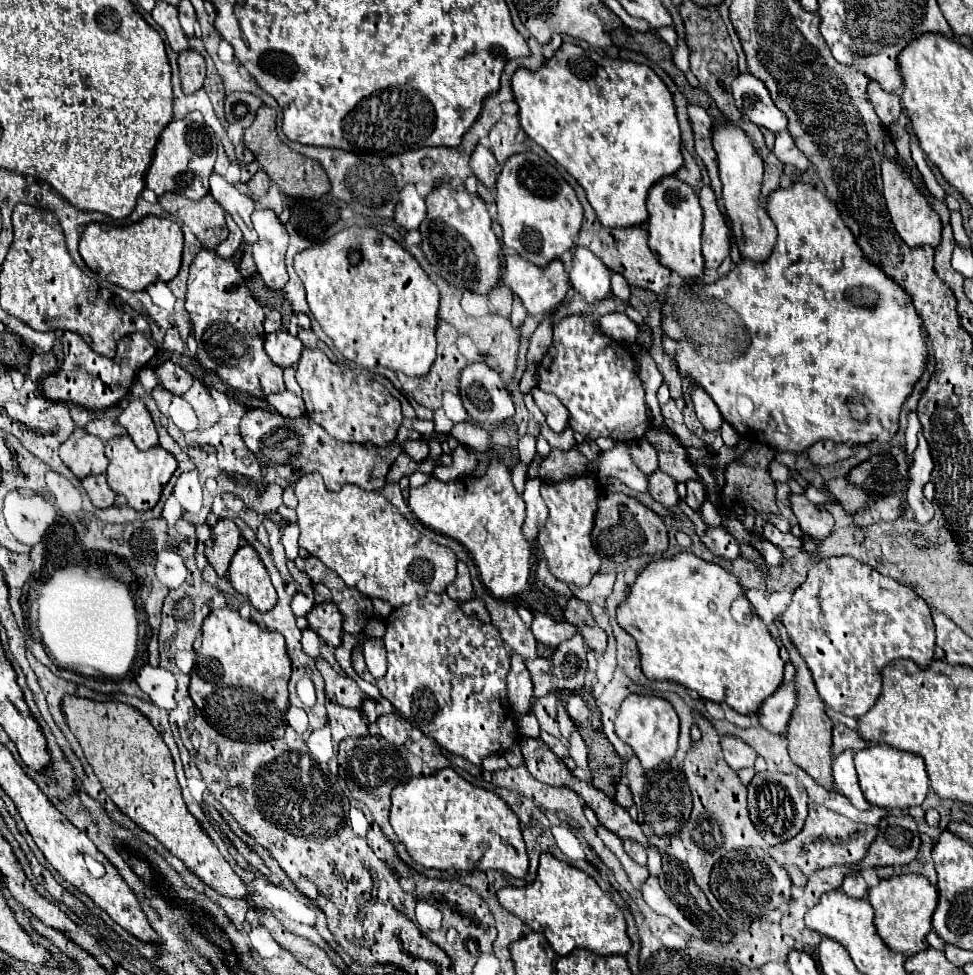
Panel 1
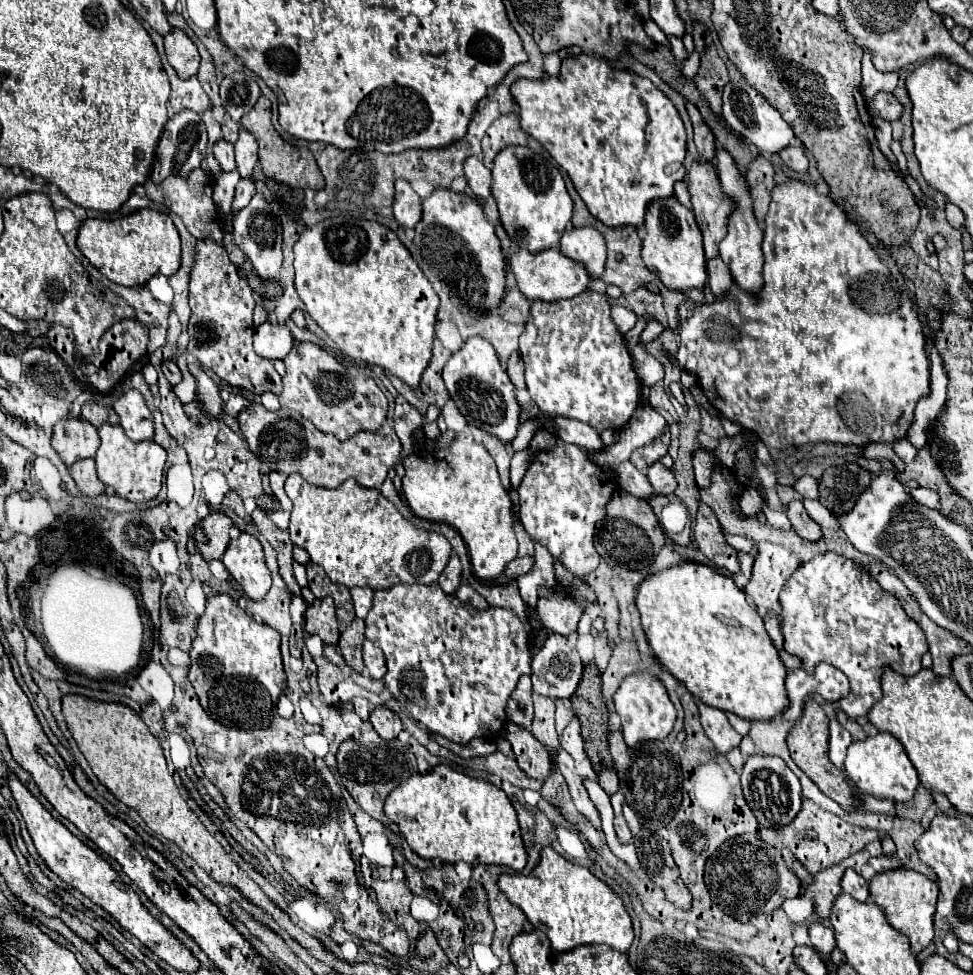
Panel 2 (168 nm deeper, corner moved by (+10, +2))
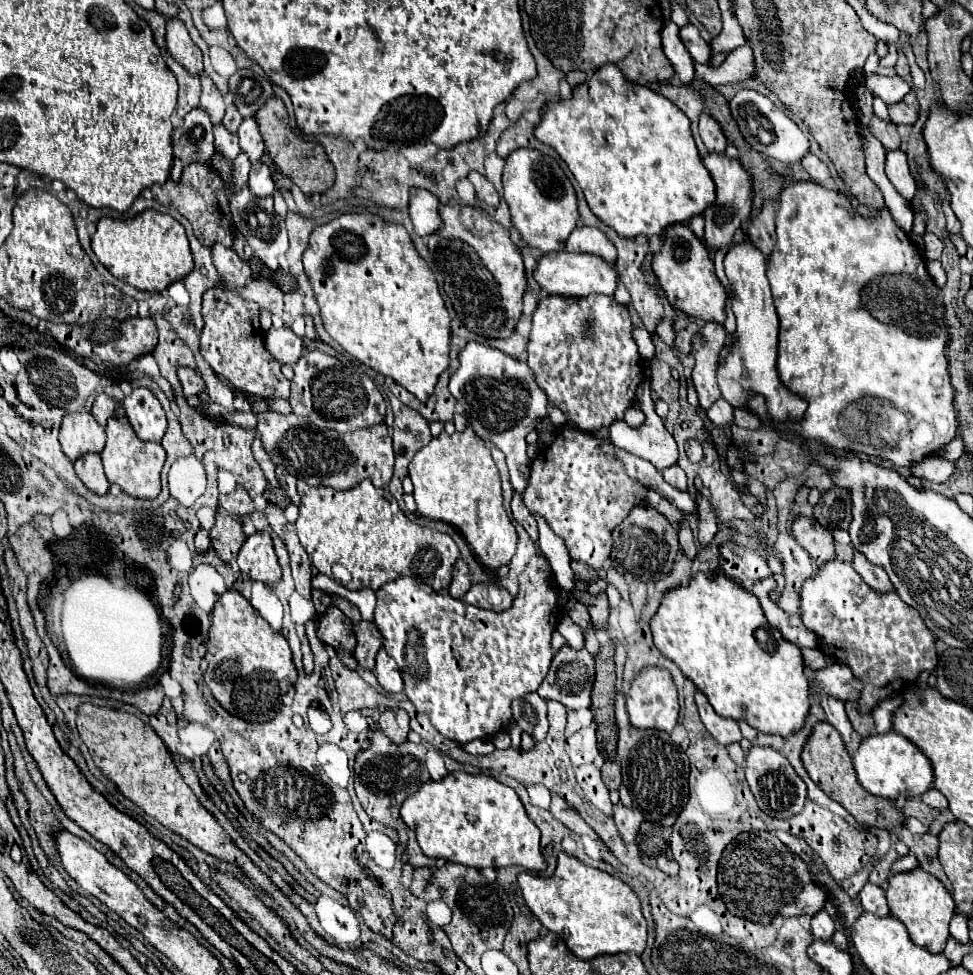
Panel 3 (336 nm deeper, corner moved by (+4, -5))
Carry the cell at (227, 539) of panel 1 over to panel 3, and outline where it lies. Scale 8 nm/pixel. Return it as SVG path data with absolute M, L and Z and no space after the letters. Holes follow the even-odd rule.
M218 517L210 529L210 543L224 563L230 563L244 543L242 523L232 517Z

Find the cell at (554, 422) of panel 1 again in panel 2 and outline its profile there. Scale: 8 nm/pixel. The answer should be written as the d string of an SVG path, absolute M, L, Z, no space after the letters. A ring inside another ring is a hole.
M554 418L554 426L558 428L558 436L568 442L568 444L576 444L584 450L590 452L600 452L604 448L600 434L590 428L588 424L582 424L578 420L570 420L570 418Z

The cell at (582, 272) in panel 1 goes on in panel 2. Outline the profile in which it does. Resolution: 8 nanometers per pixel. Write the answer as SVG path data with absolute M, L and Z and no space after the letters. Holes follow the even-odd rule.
M568 226L560 242L562 254L572 260L586 264L592 276L600 276L606 264L606 244L604 236L596 228L574 228Z

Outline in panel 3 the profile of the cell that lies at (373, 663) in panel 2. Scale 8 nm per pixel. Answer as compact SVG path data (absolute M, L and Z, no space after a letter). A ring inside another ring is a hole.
M380 649L378 655L376 655L376 667L374 667L374 671L376 671L376 677L378 677L380 685L384 687L384 691L388 691L388 693L400 693L404 689L398 665L396 665L396 661L384 649Z

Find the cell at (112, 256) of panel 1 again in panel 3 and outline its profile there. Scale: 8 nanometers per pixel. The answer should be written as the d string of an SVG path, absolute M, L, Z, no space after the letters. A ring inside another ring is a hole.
M154 209L142 211L126 221L100 219L92 237L92 251L116 279L140 291L164 291L164 287L184 279L192 271L192 253L184 227L174 217Z

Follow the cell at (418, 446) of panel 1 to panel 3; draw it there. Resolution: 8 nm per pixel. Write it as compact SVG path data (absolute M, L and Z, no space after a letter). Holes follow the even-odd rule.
M264 411L258 413L256 429L272 463L284 467L290 475L304 479L314 487L324 485L332 487L334 491L342 491L358 485L362 479L370 479L376 487L384 487L394 473L392 435L384 423L344 435L336 431L324 431L294 413L280 415L274 411Z

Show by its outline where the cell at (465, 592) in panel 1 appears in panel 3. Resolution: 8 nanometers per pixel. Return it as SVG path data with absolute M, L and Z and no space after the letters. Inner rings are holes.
M458 559L458 561L456 561L456 567L454 567L454 571L452 571L452 583L450 583L450 589L448 589L448 591L450 591L452 597L462 599L464 593L468 591L468 587L470 587L468 565L466 565L462 559Z

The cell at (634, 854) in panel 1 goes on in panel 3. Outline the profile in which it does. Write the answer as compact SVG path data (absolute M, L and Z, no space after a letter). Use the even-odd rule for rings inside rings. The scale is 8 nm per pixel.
M622 803L614 805L614 823L616 823L616 829L622 835L624 843L634 843L636 841L642 821L644 821L642 813L638 813L634 809L626 809Z

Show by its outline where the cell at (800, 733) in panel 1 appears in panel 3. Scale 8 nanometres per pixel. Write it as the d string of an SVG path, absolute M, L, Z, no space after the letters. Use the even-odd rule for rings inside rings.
M820 721L814 725L808 743L802 749L802 765L808 771L810 779L834 801L838 801L846 811L850 811L854 815L854 819L864 825L864 827L878 827L878 829L886 829L886 831L894 831L904 823L904 815L902 811L898 811L894 807L894 801L890 799L882 799L882 797L874 797L868 795L868 791L864 791L856 779L856 771L852 767L852 757L846 751L844 741L840 739L840 733L828 723L828 721Z

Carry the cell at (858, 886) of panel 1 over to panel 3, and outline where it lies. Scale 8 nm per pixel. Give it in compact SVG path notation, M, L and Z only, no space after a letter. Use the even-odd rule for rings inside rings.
M866 883L862 887L862 891L858 893L862 909L868 913L874 913L878 917L886 917L888 915L888 903L884 897L884 889L874 885L874 883Z

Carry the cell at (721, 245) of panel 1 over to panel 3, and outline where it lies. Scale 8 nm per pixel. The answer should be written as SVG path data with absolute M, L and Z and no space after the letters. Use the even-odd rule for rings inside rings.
M706 155L704 157L704 167L710 171L712 181L716 185L716 201L706 207L704 219L706 219L706 229L704 229L704 241L710 245L714 251L726 247L736 229L742 225L742 221L750 215L750 205L752 205L752 181L750 175L742 169L740 161L732 161L726 155Z

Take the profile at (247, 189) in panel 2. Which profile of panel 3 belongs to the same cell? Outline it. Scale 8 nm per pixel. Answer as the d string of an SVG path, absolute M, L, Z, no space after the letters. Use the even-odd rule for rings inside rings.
M254 163L250 169L250 179L248 179L248 187L254 195L258 197L266 197L272 195L274 191L274 181L270 177L270 169L264 163Z

